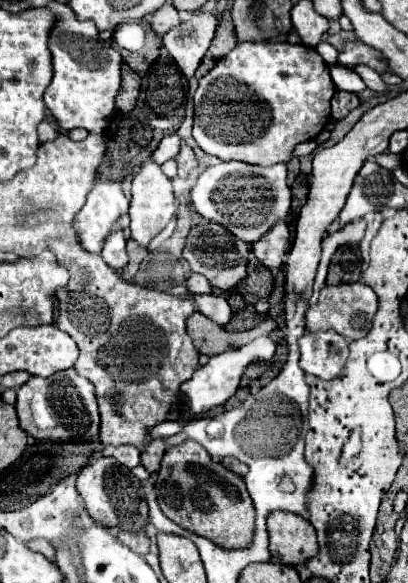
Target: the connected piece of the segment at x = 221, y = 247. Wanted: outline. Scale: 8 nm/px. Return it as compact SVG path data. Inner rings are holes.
M202 221L198 227L194 227L186 239L186 247L184 247L184 259L188 261L190 269L194 273L204 275L212 287L218 287L222 291L230 291L232 287L236 287L236 283L240 279L246 277L246 263L248 263L248 251L250 247L246 243L242 243L240 239L236 239L234 235L230 235L224 227L220 227L218 223L210 223L210 221Z

